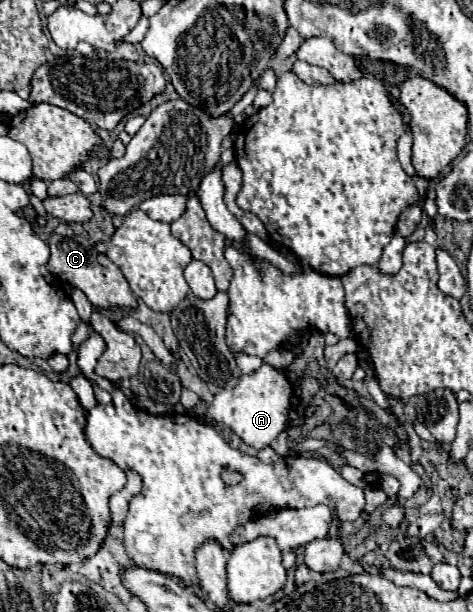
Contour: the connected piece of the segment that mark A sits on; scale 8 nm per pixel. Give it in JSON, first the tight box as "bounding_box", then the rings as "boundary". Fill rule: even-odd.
{"bounding_box":[206,364,292,450],"boundary":[[[264,364],[258,372],[250,376],[242,374],[238,386],[220,390],[214,396],[214,402],[208,406],[206,414],[214,422],[228,426],[236,436],[242,438],[244,444],[260,450],[260,448],[266,448],[288,424],[288,410],[292,406],[290,386],[292,382],[284,372]]]}

